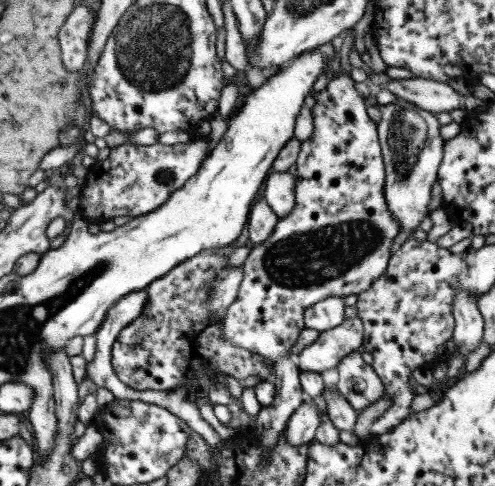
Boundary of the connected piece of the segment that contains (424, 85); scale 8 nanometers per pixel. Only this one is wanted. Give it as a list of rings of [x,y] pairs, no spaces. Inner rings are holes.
[[[411,77],[392,79],[386,88],[418,110],[422,108],[432,113],[450,113],[451,110],[463,107],[463,96],[444,82]]]

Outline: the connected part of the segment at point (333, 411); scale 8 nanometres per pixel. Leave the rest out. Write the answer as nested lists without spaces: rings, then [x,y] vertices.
[[[324,386],[321,396],[326,401],[326,412],[332,424],[339,430],[352,430],[356,424],[358,412],[342,396],[337,386]]]

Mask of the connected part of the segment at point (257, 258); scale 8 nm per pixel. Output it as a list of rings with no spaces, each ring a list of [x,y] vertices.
[[[338,66],[338,70],[334,67],[329,73],[329,81],[326,88],[320,92],[314,94],[316,98],[316,105],[310,108],[313,117],[314,130],[310,138],[301,142],[300,152],[296,161],[296,168],[298,170],[297,176],[295,177],[295,199],[296,204],[292,212],[284,218],[278,218],[274,230],[272,230],[272,236],[268,240],[264,240],[262,244],[258,246],[253,246],[248,258],[242,263],[244,267],[244,278],[240,282],[240,288],[238,288],[237,298],[228,308],[228,315],[224,321],[223,325],[223,336],[227,339],[227,342],[233,346],[238,346],[243,350],[248,350],[250,352],[256,353],[257,355],[262,355],[267,358],[268,361],[274,362],[276,367],[272,365],[276,374],[272,384],[275,386],[276,395],[274,395],[274,401],[267,407],[262,407],[262,410],[258,412],[256,421],[256,439],[259,439],[261,446],[263,446],[262,455],[264,455],[264,461],[268,461],[268,455],[270,455],[269,450],[273,448],[280,437],[280,434],[286,430],[288,419],[294,414],[294,411],[304,402],[304,392],[299,382],[299,373],[296,369],[296,355],[290,353],[293,350],[293,345],[298,341],[302,330],[305,328],[304,316],[305,311],[314,304],[324,300],[324,298],[329,298],[330,296],[336,297],[347,297],[349,294],[359,295],[363,293],[364,290],[368,289],[372,282],[376,281],[388,266],[389,260],[392,255],[392,246],[394,246],[394,241],[396,236],[400,232],[400,224],[396,222],[396,218],[390,214],[388,206],[386,206],[386,198],[384,196],[385,187],[385,164],[383,161],[383,154],[381,152],[381,144],[379,141],[379,134],[377,133],[377,124],[372,120],[367,112],[367,104],[365,104],[364,99],[360,96],[359,90],[356,90],[354,86],[355,81],[352,80],[350,73],[345,71],[343,68]]]

